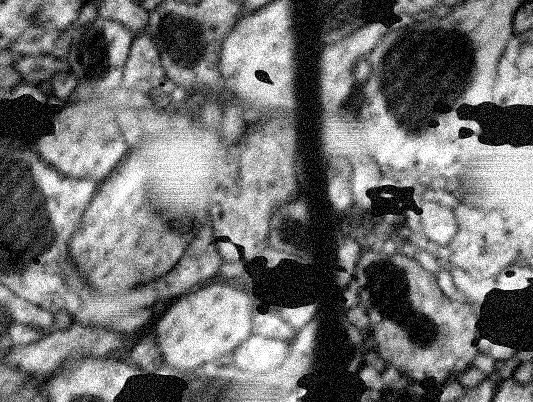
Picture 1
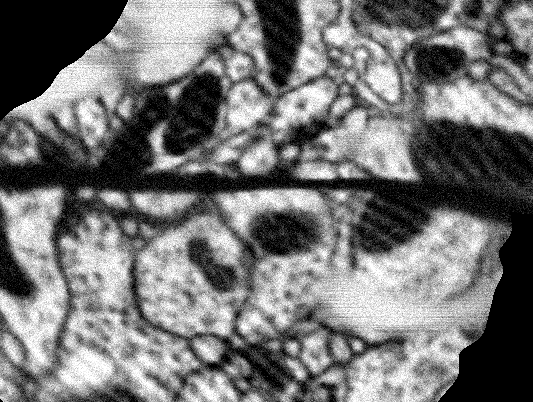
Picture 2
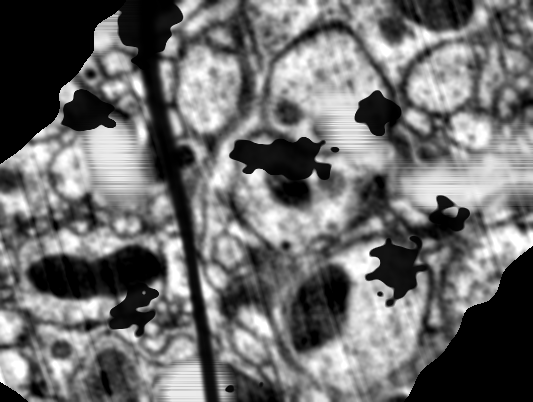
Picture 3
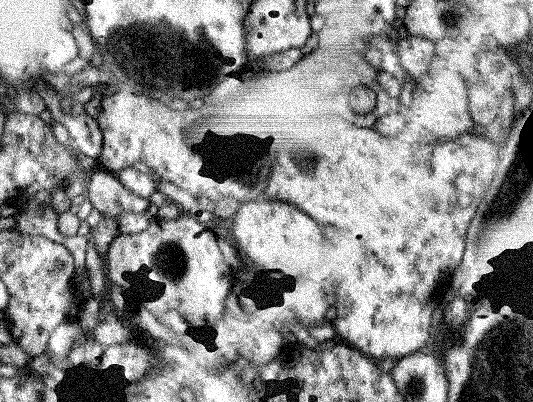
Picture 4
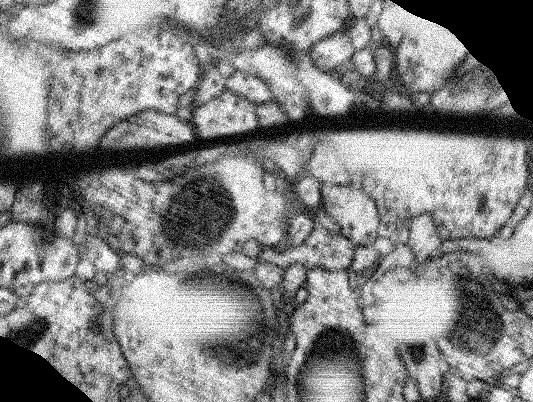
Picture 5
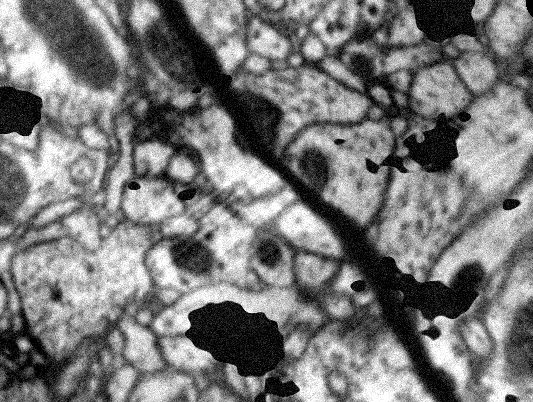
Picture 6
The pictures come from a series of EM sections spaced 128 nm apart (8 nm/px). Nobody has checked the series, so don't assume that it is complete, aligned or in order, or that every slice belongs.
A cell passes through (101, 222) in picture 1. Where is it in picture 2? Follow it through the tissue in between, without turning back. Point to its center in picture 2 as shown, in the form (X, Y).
(192, 279)

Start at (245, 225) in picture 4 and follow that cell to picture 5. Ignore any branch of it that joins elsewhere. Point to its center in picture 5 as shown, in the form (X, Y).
(228, 124)

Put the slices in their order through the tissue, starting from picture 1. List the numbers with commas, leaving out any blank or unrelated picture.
1, 3, 2, 5, 6, 4

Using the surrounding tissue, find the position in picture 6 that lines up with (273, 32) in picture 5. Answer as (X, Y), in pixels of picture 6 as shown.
(342, 355)

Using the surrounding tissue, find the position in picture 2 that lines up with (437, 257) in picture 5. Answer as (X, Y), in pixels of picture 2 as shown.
(361, 34)

